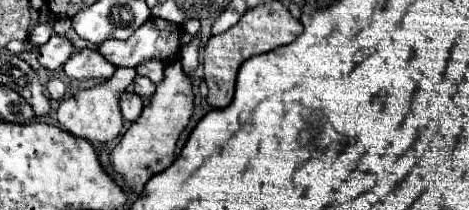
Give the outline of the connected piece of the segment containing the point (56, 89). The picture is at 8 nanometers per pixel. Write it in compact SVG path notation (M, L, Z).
M51 79L49 85L47 85L47 91L49 91L51 99L57 99L59 101L65 95L65 83L61 79Z

